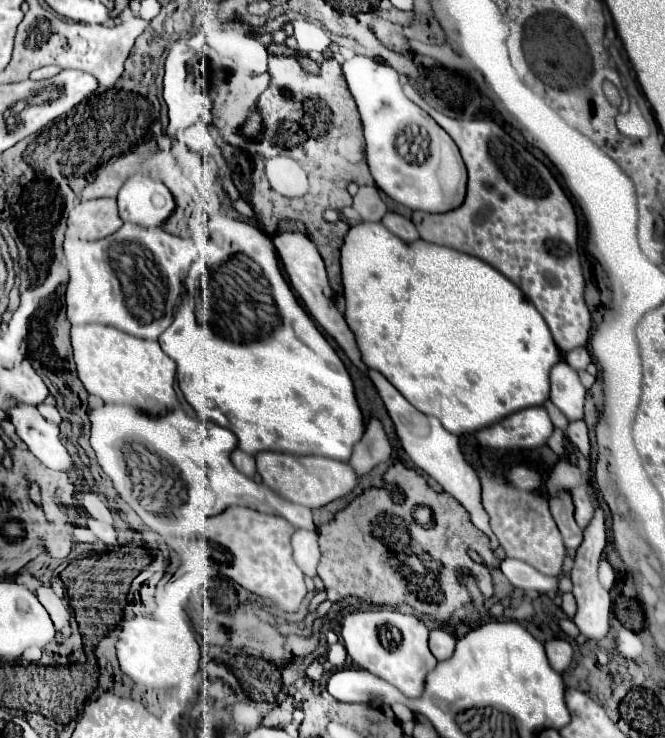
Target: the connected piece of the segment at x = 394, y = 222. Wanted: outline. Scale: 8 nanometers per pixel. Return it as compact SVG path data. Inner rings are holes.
M387 213L387 215L381 219L381 223L383 223L393 235L397 235L397 237L401 237L401 239L405 239L405 241L415 241L415 239L419 239L419 233L417 233L415 225L413 225L407 217L403 217L403 215L399 215L399 213Z

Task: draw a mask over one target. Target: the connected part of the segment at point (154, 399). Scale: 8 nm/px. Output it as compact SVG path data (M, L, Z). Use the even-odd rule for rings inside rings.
M77 325L71 329L71 343L73 343L73 357L77 363L79 379L83 381L85 389L91 395L101 397L105 403L123 403L131 405L147 415L163 415L171 409L179 407L177 393L175 393L175 361L163 353L157 341L147 341L139 337L131 337L115 327L105 325Z

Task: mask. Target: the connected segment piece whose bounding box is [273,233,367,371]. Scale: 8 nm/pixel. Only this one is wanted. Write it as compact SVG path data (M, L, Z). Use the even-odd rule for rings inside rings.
M279 233L273 237L273 245L279 253L279 257L283 259L283 267L285 267L285 273L289 277L289 283L291 287L297 291L297 295L301 297L301 301L305 303L307 311L313 315L313 319L323 327L323 331L333 337L337 341L337 345L347 353L347 357L361 369L361 371L367 371L367 367L363 365L361 361L361 355L359 355L359 349L355 345L355 339L353 339L353 333L349 331L345 319L339 315L337 309L333 309L333 291L329 287L329 281L327 281L327 273L325 273L325 265L323 265L323 259L315 247L315 243L305 235L305 233Z

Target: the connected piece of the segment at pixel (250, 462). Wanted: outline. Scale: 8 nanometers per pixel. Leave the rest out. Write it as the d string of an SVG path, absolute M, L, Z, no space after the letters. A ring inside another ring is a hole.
M235 449L235 451L231 453L231 461L233 461L233 465L235 465L241 473L245 473L247 477L253 477L253 475L255 475L255 457L243 453L241 449Z

